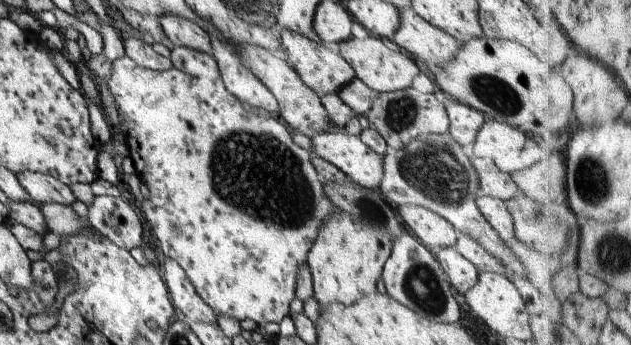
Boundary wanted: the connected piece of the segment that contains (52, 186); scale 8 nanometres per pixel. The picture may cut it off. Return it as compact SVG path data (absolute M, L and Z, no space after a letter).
M24 171L18 173L16 178L33 203L58 203L58 205L72 207L77 201L68 185L50 175Z

